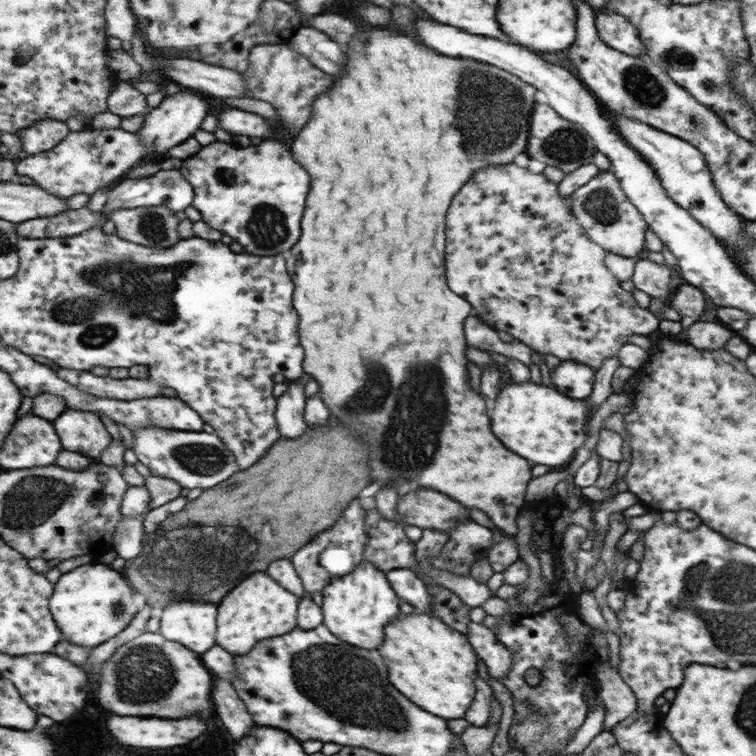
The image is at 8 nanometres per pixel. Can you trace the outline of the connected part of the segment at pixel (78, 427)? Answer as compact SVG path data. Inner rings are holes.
M66 408L55 420L55 428L65 450L83 453L92 460L100 460L103 451L113 442L103 420L87 410L83 412L77 408Z

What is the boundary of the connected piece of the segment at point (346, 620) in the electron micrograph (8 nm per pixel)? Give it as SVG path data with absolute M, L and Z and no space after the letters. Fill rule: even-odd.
M362 561L349 574L341 576L341 578L331 578L327 586L323 586L323 626L328 628L339 640L346 641L347 644L355 644L357 648L367 648L367 650L375 650L381 640L383 640L383 626L387 622L391 622L397 616L397 606L399 606L398 596L395 596L394 590L390 584L387 584L383 572L375 570L374 566L369 562Z

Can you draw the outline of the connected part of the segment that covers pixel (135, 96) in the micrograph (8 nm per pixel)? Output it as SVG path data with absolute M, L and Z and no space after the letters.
M121 81L108 99L109 111L122 120L133 118L144 113L148 100L137 87L127 81Z

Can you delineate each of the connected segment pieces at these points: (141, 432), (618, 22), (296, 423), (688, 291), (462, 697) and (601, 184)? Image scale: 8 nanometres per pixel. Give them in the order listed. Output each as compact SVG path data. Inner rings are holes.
M139 428L133 433L132 447L138 460L155 476L167 477L179 482L183 488L207 490L231 478L239 472L238 457L217 433L169 430L167 428Z
M595 11L594 16L599 40L612 50L626 54L626 56L645 58L646 47L637 37L635 25L629 23L626 16L598 11Z
M286 380L289 388L277 398L277 428L283 438L299 438L307 432L305 422L306 400L303 384L299 380Z
M689 284L680 285L675 294L669 300L670 308L676 310L681 319L681 329L686 330L689 324L697 321L705 308L705 296L698 288Z
M428 613L397 616L395 624L387 628L383 648L379 648L383 660L387 660L387 668L391 668L391 684L407 700L419 704L419 708L427 708L427 712L435 712L435 716L443 716L445 720L463 718L474 699L473 680L477 680L477 658L465 635Z
M609 170L598 171L589 182L577 188L567 198L570 211L575 215L579 226L605 252L622 257L635 257L635 254L643 250L643 234L645 234L647 223L642 213L623 194L621 183L614 173Z

